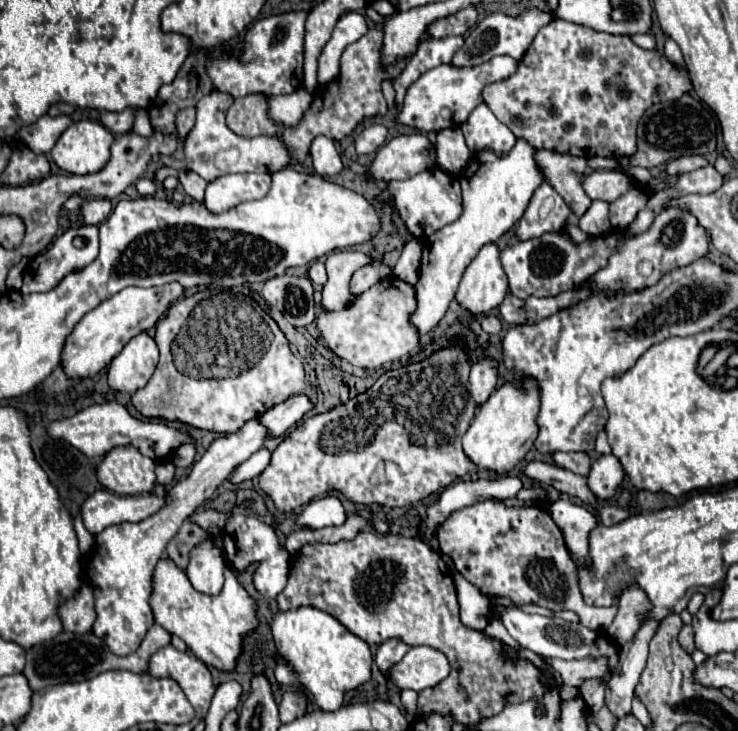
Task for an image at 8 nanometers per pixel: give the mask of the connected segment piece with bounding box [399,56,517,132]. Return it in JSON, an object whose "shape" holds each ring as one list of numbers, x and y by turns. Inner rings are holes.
{"shape":[[493,56,491,60,473,68,457,68,453,64,437,66,427,74,423,74,415,84,411,84,405,96,405,104,399,112,399,122,413,126,421,132,431,132,431,130,439,132,443,128,443,118,447,118,449,112,447,122,451,126,461,126,467,120,467,116,483,102,481,90,487,84,509,78,511,74,515,74,515,70,517,70,517,60,513,60,511,56]]}

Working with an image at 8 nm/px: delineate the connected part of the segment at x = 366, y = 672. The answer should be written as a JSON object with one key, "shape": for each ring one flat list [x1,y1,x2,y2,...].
{"shape":[[301,606,297,610,277,612,271,630,275,646,283,658,283,662,279,662,275,668,277,682,283,686,305,688,313,694,313,700,321,710,339,710,345,694,371,678,373,656,367,642,351,634,343,624,323,610]]}

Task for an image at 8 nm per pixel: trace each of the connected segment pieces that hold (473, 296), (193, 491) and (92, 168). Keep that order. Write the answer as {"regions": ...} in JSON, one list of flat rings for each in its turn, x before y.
{"regions":[[[493,242,485,244,467,266,455,298,469,314,481,314,497,308,507,292,509,282,499,260,499,248]],[[259,418,247,420,233,434,215,438,207,452,193,464,189,476,183,482,177,482,167,494,167,506,163,506,163,510,141,522,123,522,109,526,95,536,93,550,81,556,81,578,93,588,95,594,97,618,93,622,93,634,101,638,113,654,133,654,145,638,149,626,155,622,147,594,151,594,151,570,155,568,155,562,165,554,167,542,177,534,179,526,213,496,217,486,227,480,241,462,245,462,265,444,265,440,267,428]],[[73,122,51,150,53,162,71,174,99,172,109,160,113,134,99,122]]]}

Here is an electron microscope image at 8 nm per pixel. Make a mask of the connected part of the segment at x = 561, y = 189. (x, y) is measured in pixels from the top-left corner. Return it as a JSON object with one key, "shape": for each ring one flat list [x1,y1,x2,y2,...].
{"shape":[[535,150,535,160,545,182,549,182,563,196,573,214,583,216,591,204,591,198,581,186,581,176,587,168,587,162,583,158,553,150]]}

